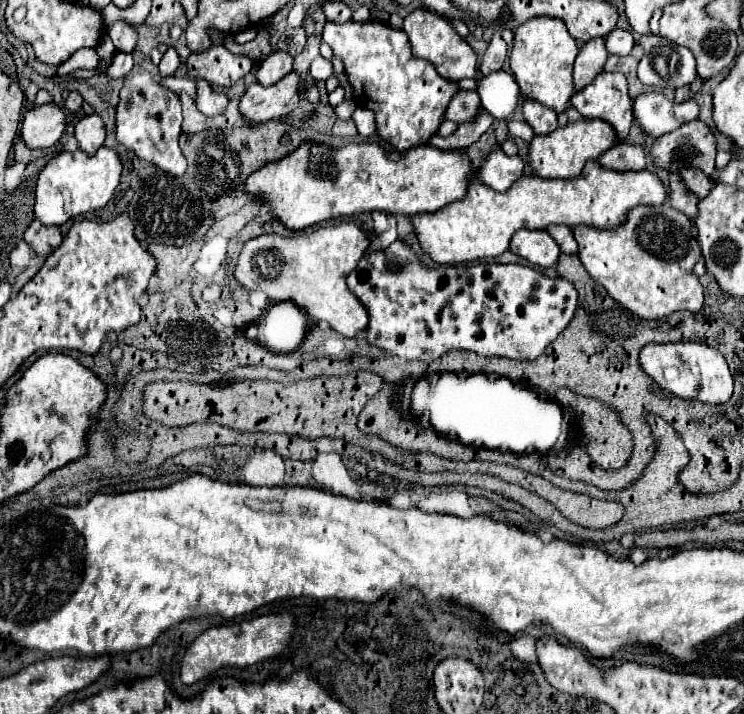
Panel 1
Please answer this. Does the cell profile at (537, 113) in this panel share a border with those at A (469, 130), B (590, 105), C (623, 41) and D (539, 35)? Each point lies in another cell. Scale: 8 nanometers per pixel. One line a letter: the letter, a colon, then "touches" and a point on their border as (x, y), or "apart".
A: apart
B: apart
C: apart
D: touches (543, 104)

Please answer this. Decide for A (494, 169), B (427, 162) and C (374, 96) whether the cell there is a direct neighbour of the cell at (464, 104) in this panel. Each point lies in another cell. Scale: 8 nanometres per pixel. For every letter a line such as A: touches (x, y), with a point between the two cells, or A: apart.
A: apart
B: apart
C: touches (448, 103)

